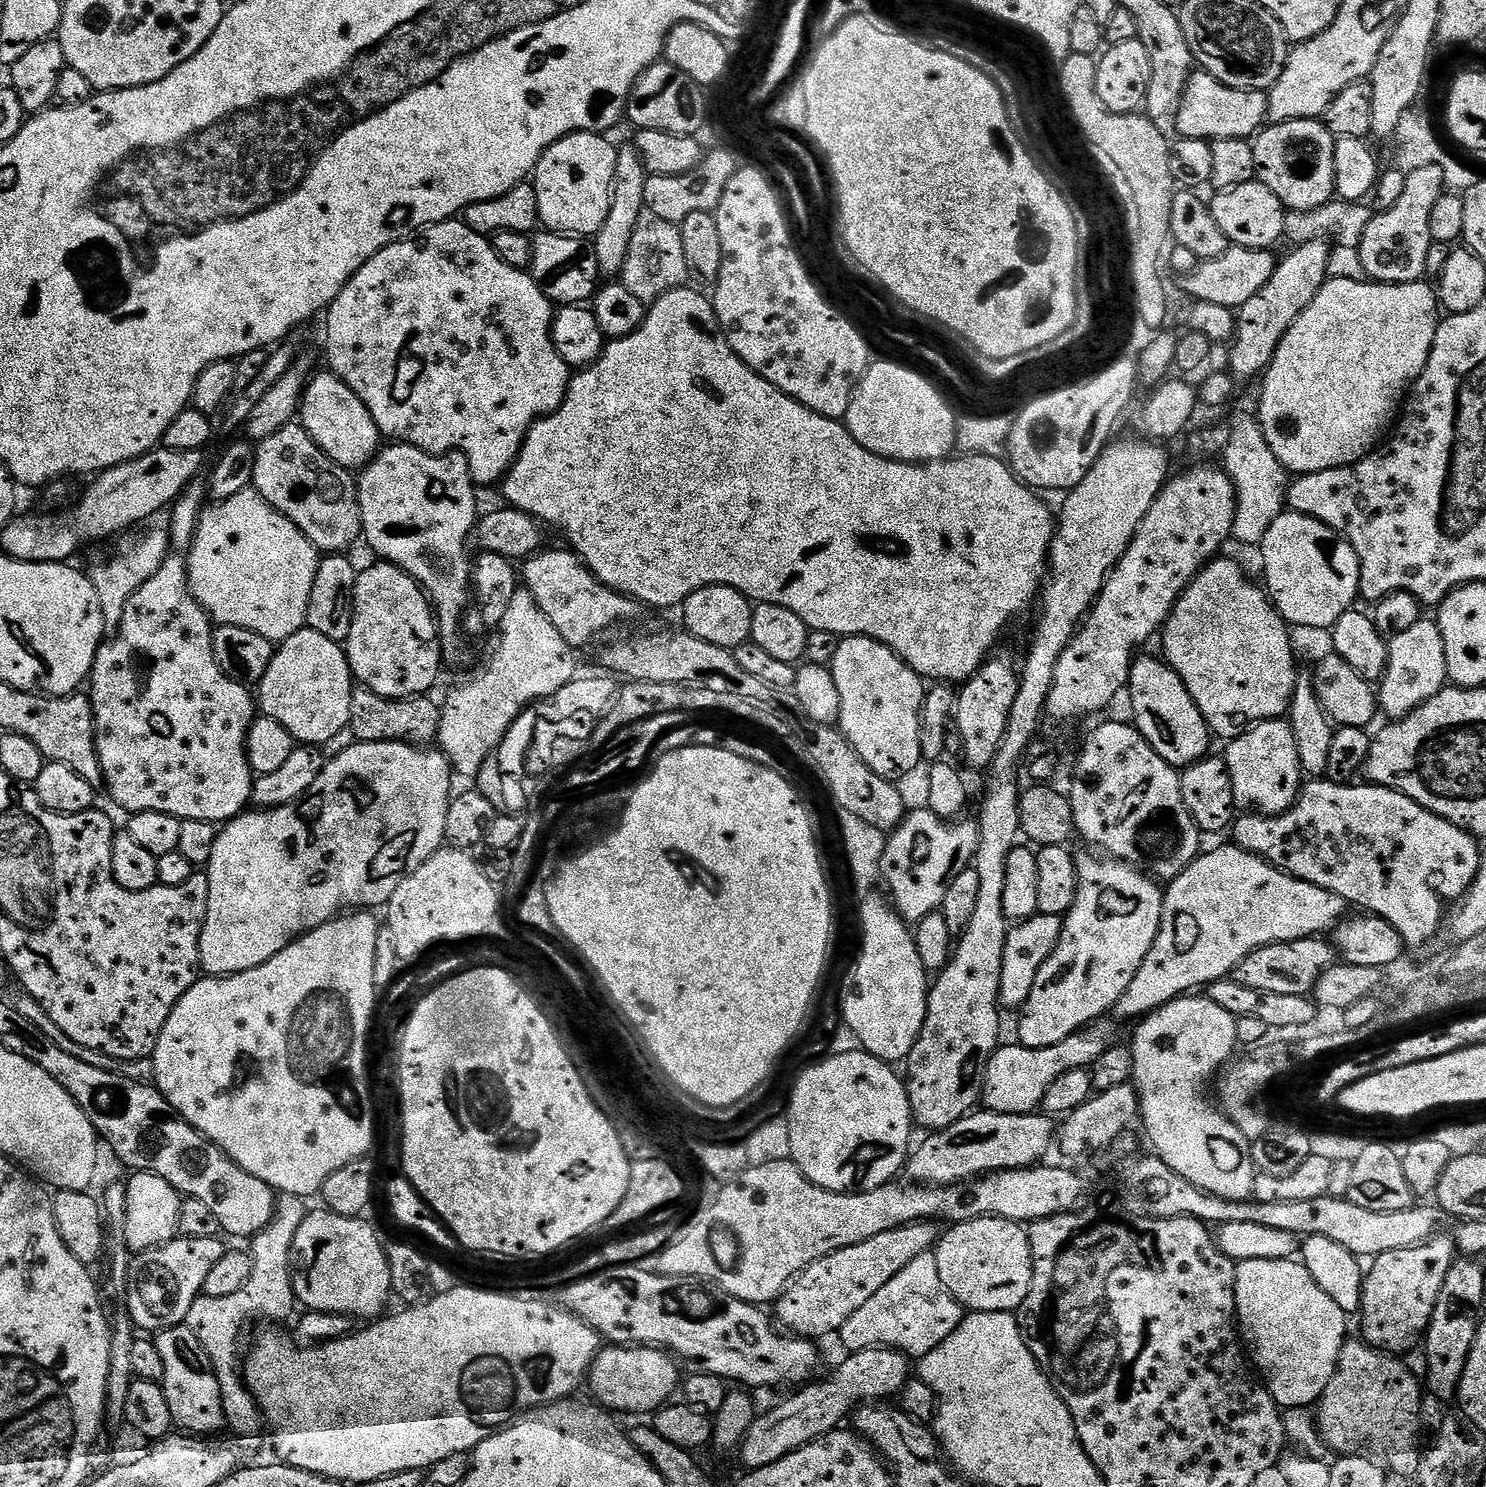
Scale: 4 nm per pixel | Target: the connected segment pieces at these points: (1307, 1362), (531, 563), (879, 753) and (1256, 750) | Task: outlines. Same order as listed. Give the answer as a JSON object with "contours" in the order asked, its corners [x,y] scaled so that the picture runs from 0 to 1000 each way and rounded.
{"contours":[[[[856,845],[844,845],[843,847],[834,848],[832,851],[832,887],[833,888],[833,893],[836,896],[836,903],[841,910],[841,915],[844,918],[845,922],[849,926],[850,930],[852,931],[853,935],[856,937],[856,939],[859,941],[859,944],[864,948],[879,946],[882,941],[883,941],[882,943],[888,942],[888,937],[890,936],[899,921],[899,917],[900,916],[902,909],[906,900],[906,896],[904,896],[904,895],[907,893],[908,888],[906,883],[900,878],[900,876],[884,861],[882,854],[874,847],[867,847],[867,846],[859,847]]],[[[364,370],[353,376],[351,379],[351,393],[355,397],[359,399],[362,408],[373,421],[376,421],[376,426],[381,429],[386,434],[391,434],[395,430],[400,429],[403,425],[406,425],[408,422],[412,422],[414,420],[417,420],[419,417],[425,417],[428,414],[429,404],[425,401],[421,401],[419,398],[415,398],[413,395],[408,395],[404,391],[392,377],[384,370],[380,371],[368,371]]],[[[569,428],[563,434],[563,439],[559,445],[560,455],[564,461],[564,469],[567,469],[567,475],[565,475],[565,483],[564,489],[567,492],[569,496],[575,502],[575,504],[581,512],[586,514],[590,519],[594,522],[598,523],[602,523],[602,519],[611,519],[616,513],[620,513],[619,508],[619,497],[618,496],[618,491],[619,490],[619,478],[622,474],[622,467],[623,465],[622,458],[610,446],[605,440],[601,436],[596,435],[594,432],[586,430],[584,428]]],[[[864,483],[846,484],[826,500],[822,510],[826,513],[829,533],[836,541],[843,541],[843,544],[853,547],[861,547],[869,543],[876,529],[876,517],[873,510],[873,502],[871,499],[871,491]]]]}

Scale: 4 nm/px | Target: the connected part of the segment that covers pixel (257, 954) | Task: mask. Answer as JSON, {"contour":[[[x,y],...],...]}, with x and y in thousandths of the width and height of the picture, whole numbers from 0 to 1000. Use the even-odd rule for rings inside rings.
{"contour":[[[256,496],[252,499],[248,500],[250,500],[238,500],[236,503],[223,509],[219,513],[211,529],[209,529],[209,531],[205,533],[201,538],[194,541],[188,541],[185,543],[165,545],[161,548],[157,549],[146,559],[143,574],[139,580],[140,613],[137,616],[137,625],[135,627],[135,651],[138,654],[143,656],[151,656],[155,654],[162,654],[163,652],[170,651],[171,649],[175,648],[176,646],[180,646],[181,644],[188,640],[205,625],[219,621],[219,619],[224,618],[227,614],[235,609],[258,609],[266,597],[268,590],[271,590],[275,586],[278,580],[289,578],[293,573],[296,572],[300,565],[299,559],[300,558],[301,539],[306,535],[306,531],[304,531],[306,517],[301,513],[301,509],[293,502],[278,502],[277,500],[269,498]]]}

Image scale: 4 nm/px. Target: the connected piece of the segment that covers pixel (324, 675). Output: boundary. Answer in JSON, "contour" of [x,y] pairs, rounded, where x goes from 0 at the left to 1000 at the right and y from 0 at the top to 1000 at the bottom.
{"contour":[[[205,421],[184,438],[182,448],[174,458],[174,476],[177,481],[188,486],[197,494],[197,498],[220,502],[222,496],[237,487],[238,465],[238,455],[234,447],[234,438],[227,431],[219,429],[219,426],[214,426],[214,424]]]}

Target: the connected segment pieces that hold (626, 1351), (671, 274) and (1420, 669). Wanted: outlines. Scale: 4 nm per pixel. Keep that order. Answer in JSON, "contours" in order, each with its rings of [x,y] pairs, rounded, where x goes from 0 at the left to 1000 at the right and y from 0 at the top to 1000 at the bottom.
{"contours":[[[[443,905],[423,906],[425,907],[404,906],[396,919],[394,931],[398,933],[399,937],[402,939],[400,941],[407,948],[415,947],[417,950],[428,950],[430,947],[434,947],[436,951],[441,950],[452,939],[450,938],[454,933],[456,935],[459,923],[455,921],[456,915]]],[[[434,141],[432,147],[429,147],[429,152],[427,152],[427,160],[424,160],[424,171],[421,171],[419,184],[419,190],[421,195],[424,195],[424,198],[427,198],[427,200],[435,206],[438,206],[450,196],[461,193],[464,188],[457,153]]],[[[955,416],[934,430],[934,449],[927,460],[928,478],[931,478],[934,483],[950,480],[954,478],[956,472],[972,462],[974,457],[973,434],[970,432],[968,419],[966,416]]]]}

